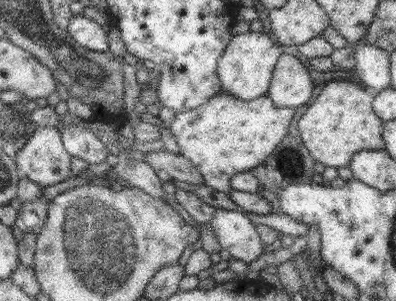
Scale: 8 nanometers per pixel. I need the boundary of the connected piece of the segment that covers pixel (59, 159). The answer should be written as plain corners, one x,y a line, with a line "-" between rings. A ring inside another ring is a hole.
37,127
16,155
22,177
40,186
52,186
67,178
74,178
70,167
71,153
61,139
61,128

